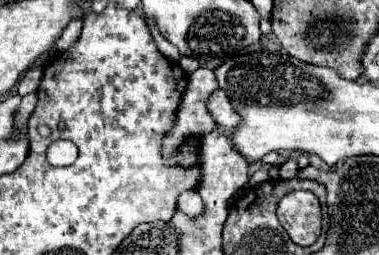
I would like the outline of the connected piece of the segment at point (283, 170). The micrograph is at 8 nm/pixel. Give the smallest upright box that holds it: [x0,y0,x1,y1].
[278,159,298,181]

